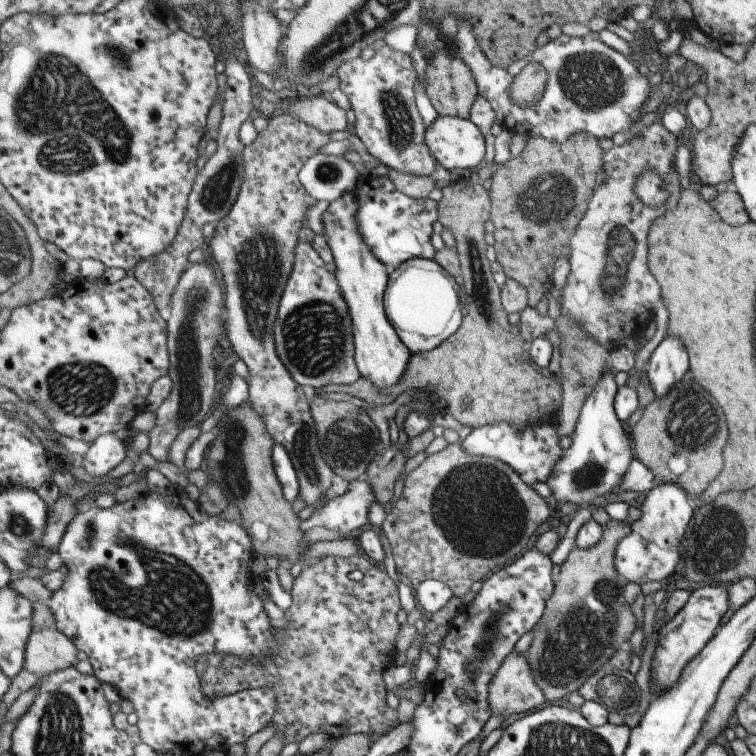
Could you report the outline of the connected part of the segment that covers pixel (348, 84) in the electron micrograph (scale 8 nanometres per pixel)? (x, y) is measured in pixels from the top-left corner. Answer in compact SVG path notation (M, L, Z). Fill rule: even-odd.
M385 45L370 60L358 57L345 62L337 76L355 113L355 136L363 142L371 159L403 173L427 177L433 174L435 159L426 142L427 128L415 104L413 86L417 70L413 58Z

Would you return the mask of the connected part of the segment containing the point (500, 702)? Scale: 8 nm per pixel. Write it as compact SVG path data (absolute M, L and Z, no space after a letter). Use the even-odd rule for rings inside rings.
M515 650L509 654L493 678L489 699L492 714L500 713L504 718L545 704L547 698L536 682L527 652L521 654Z

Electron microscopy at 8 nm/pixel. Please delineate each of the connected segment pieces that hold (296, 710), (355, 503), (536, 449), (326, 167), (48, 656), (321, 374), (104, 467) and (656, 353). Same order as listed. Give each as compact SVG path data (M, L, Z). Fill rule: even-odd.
M358 554L350 558L325 556L313 561L303 569L295 580L292 598L293 605L285 611L284 619L281 622L276 622L274 626L282 636L282 644L279 650L280 654L276 660L275 657L272 657L265 663L251 663L244 659L239 659L237 656L225 655L223 653L204 655L196 665L200 676L200 684L202 685L202 697L207 697L208 700L219 700L226 696L239 693L240 691L259 689L262 687L273 689L278 695L278 710L272 722L277 725L275 734L278 732L284 733L284 744L289 744L289 742L298 742L298 744L300 744L307 736L314 733L324 733L335 740L349 734L363 734L367 736L368 734L383 734L383 732L387 734L387 732L391 730L389 728L391 728L395 722L399 722L397 720L397 710L387 704L387 690L385 690L385 682L383 682L383 672L385 672L386 668L394 664L393 657L397 653L397 651L395 651L395 636L399 635L399 631L401 631L402 628L402 626L399 625L399 620L397 620L397 614L399 614L399 610L401 610L401 598L399 598L397 582L395 582L383 568L379 568L366 554ZM283 621L289 621L289 626L285 626L284 628ZM351 648L361 648L361 650L363 650L363 656L365 656L365 660L367 660L367 682L365 682L365 678L363 678L361 658L359 658L359 654L353 652Z
M368 480L351 482L343 495L328 500L314 512L304 515L301 521L303 532L323 527L339 531L345 537L355 537L369 523L369 508L377 502Z
M555 419L547 423L537 423L524 432L511 424L501 422L475 429L462 441L467 455L492 457L511 466L529 486L537 482L545 483L551 477L554 465L561 459L564 450L562 437L557 436Z
M318 154L304 165L299 178L313 199L331 204L347 192L353 192L360 176L355 166L342 156Z
M54 628L33 631L28 641L24 667L43 678L56 671L74 667L77 646Z
M299 242L295 248L295 255L295 265L284 287L280 310L274 323L277 353L292 378L301 387L310 386L315 390L323 390L329 384L356 384L362 377L356 364L352 315L345 301L340 282L333 272L327 270L325 260L319 256L319 252L315 252L313 244Z
M108 433L97 438L97 441L89 445L89 450L83 456L85 471L96 480L105 476L109 470L119 466L126 460L128 449L126 442L117 433Z
M666 335L652 351L645 373L655 397L661 397L687 374L688 352L675 335Z

